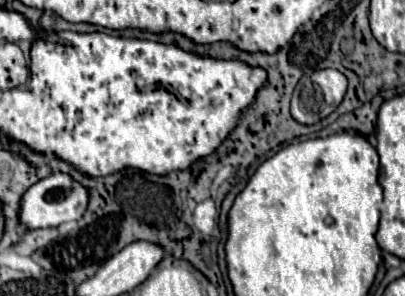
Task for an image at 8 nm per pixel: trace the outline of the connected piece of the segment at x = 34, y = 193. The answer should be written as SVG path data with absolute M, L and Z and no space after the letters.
M56 172L28 188L28 194L24 194L22 202L22 222L26 222L30 228L50 228L70 220L80 220L88 208L88 200L90 200L90 188L74 180L70 174Z

